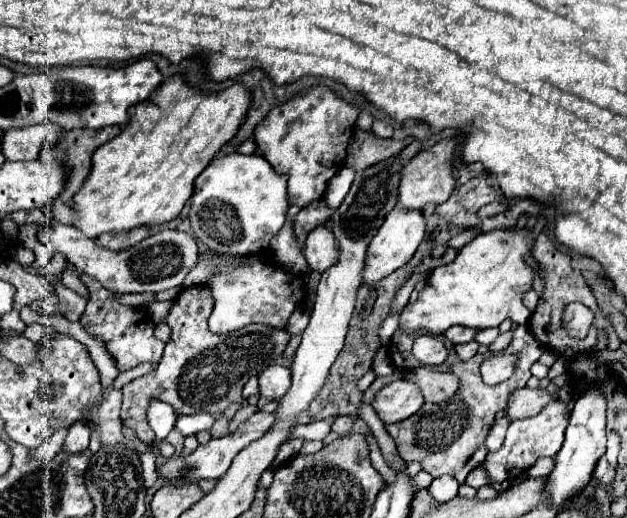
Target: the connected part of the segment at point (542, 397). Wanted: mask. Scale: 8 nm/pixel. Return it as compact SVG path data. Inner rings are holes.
M523 387L523 389L517 389L513 393L505 413L507 413L509 421L533 417L533 415L537 415L545 407L545 403L549 403L549 399L553 399L553 397L547 393L547 389Z

